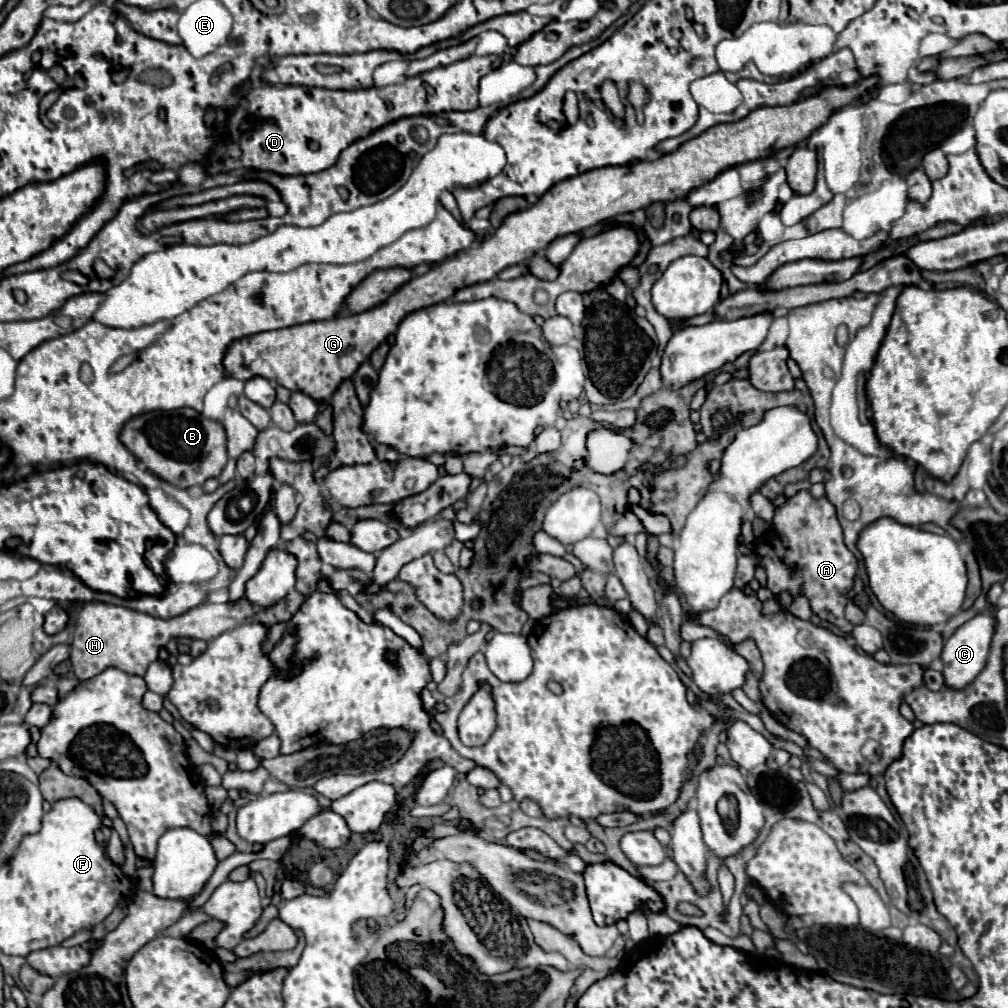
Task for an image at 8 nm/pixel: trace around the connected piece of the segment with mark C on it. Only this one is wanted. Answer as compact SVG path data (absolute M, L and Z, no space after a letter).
M988 605L986 611L978 613L974 619L966 621L962 627L958 627L954 631L954 635L944 643L944 651L942 651L942 661L944 661L944 679L948 687L954 689L962 689L968 683L972 683L972 679L976 679L976 675L982 671L982 667L986 665L988 653L990 653L990 643L996 631L996 619L994 619L994 607Z

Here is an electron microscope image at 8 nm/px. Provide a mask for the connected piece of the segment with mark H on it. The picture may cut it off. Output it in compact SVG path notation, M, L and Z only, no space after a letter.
M242 597L226 603L202 603L188 613L174 619L156 619L146 613L138 613L128 607L118 607L102 601L74 603L68 609L72 619L72 671L78 679L90 679L102 673L106 667L118 667L130 675L144 675L148 665L158 659L160 649L174 637L190 637L212 641L224 631L232 631L236 625L244 625L254 617L254 605Z

